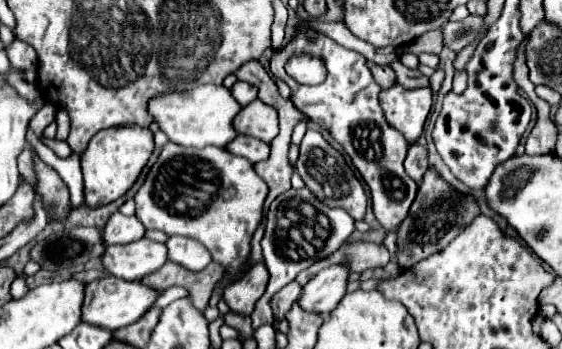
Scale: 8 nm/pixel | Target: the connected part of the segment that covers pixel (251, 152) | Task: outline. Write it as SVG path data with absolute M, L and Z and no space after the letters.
M241 134L235 136L235 140L231 140L231 144L225 146L225 150L235 156L247 158L251 164L257 164L259 160L265 160L269 156L269 144L251 136L241 136Z

